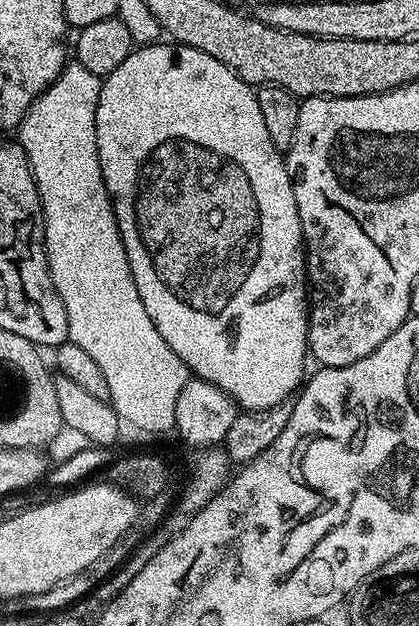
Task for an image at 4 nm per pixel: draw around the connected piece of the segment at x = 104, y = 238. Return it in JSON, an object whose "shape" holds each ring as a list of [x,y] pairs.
{"shape":[[[43,91],[22,118],[16,135],[26,150],[42,198],[46,260],[50,262],[50,276],[68,313],[69,342],[80,345],[80,349],[88,352],[88,357],[100,365],[100,373],[110,394],[108,402],[123,424],[131,423],[142,431],[169,432],[176,417],[176,397],[180,397],[180,389],[184,389],[188,372],[180,357],[172,353],[168,341],[160,337],[156,325],[152,325],[152,317],[148,317],[144,310],[140,293],[136,293],[136,281],[128,265],[128,253],[114,216],[114,204],[100,173],[100,157],[96,149],[96,104],[50,103],[50,95]]]}

